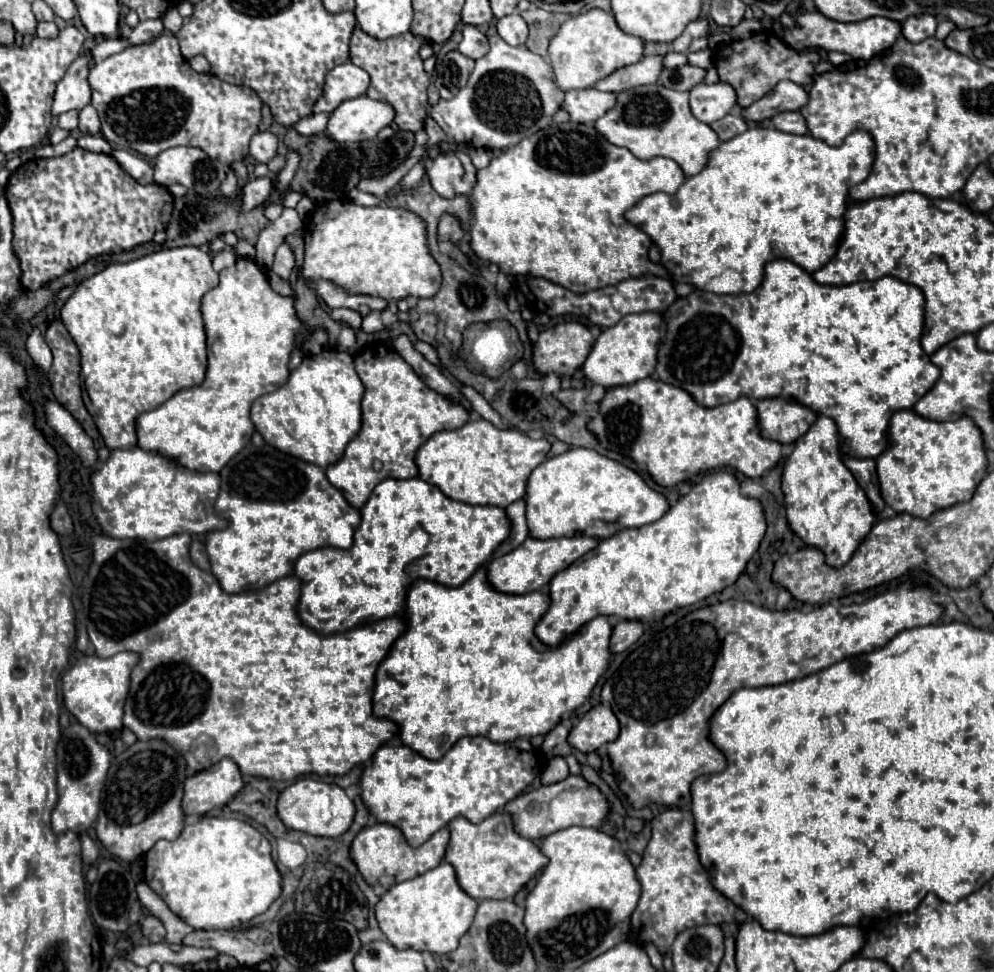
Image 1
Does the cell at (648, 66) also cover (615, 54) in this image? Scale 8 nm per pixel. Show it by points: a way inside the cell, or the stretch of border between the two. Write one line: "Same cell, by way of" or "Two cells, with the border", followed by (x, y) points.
Two cells, with the border (594, 87), (597, 81), (610, 76), (610, 74), (622, 69), (624, 66), (636, 64), (647, 53)

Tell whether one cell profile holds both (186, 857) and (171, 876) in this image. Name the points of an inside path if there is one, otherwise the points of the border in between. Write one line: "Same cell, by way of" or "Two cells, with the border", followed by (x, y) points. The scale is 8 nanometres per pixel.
Same cell, by way of (172, 864), (165, 871)

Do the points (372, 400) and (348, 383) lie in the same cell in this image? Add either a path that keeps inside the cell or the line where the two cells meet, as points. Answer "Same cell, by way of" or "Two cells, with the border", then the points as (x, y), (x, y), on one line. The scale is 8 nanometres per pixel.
Two cells, with the border (328, 466), (335, 464), (342, 458), (348, 442), (358, 434), (361, 428), (361, 401), (364, 395), (364, 385), (356, 372), (354, 355)

